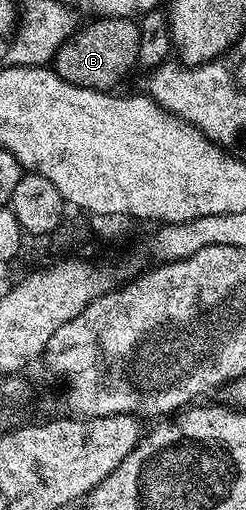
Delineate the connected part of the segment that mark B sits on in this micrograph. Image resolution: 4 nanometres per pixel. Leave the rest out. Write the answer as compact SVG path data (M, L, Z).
M96 17L79 28L73 34L71 39L65 41L60 46L56 58L54 60L54 70L58 77L62 77L62 81L70 81L70 85L78 85L86 89L94 89L95 91L111 92L124 78L128 75L131 67L137 66L136 58L138 57L138 37L140 29L135 18L131 19L106 19Z

